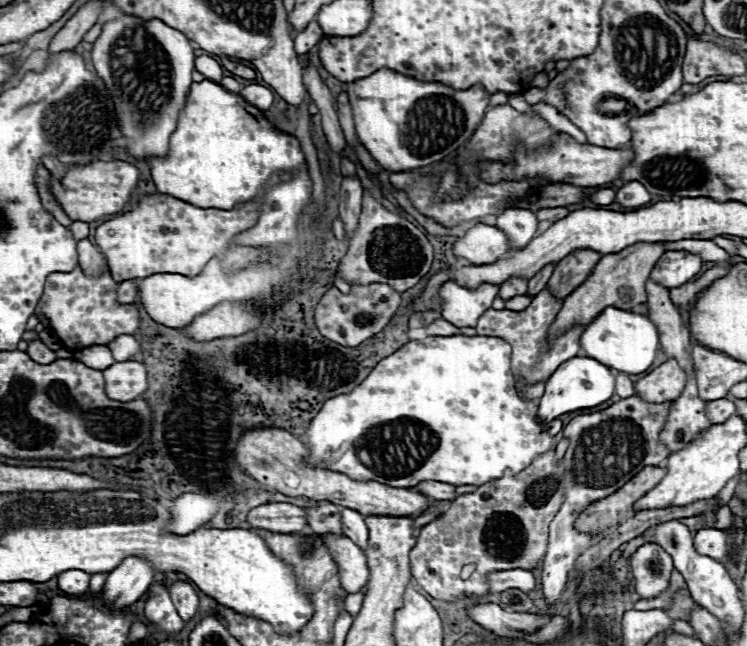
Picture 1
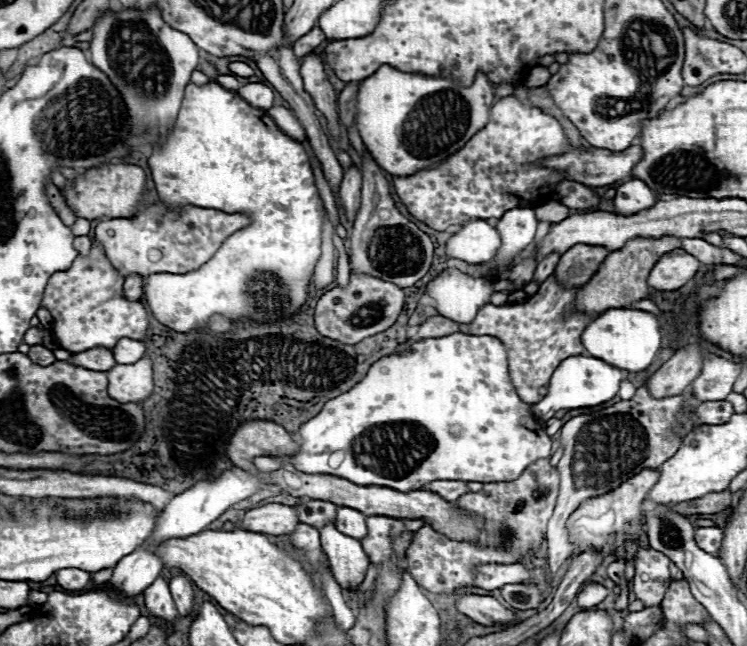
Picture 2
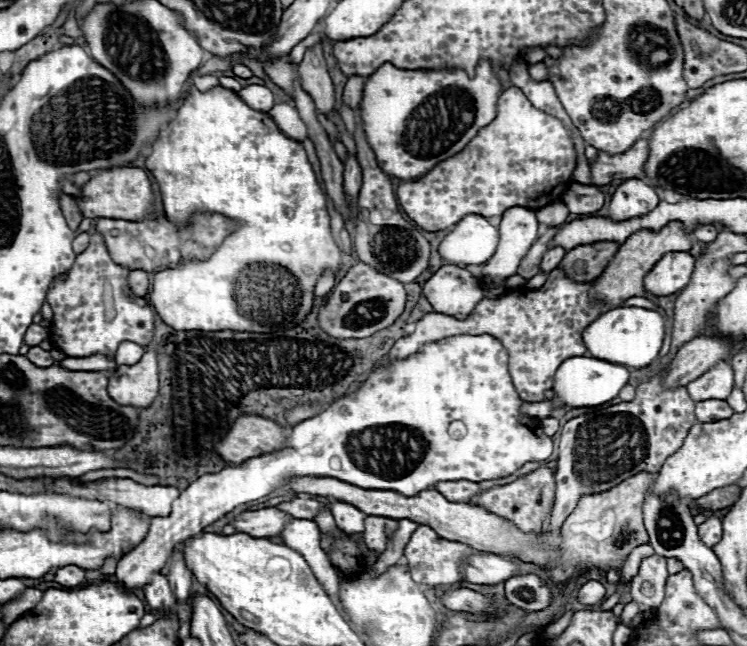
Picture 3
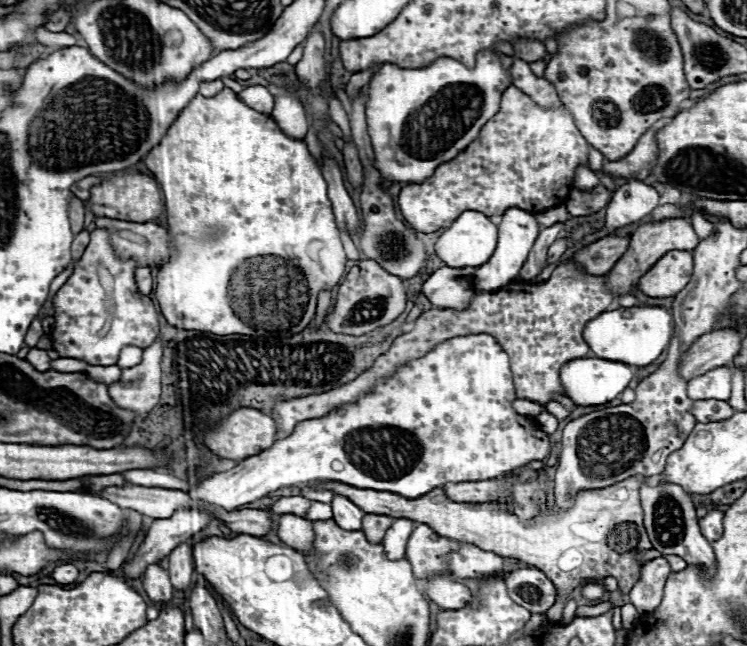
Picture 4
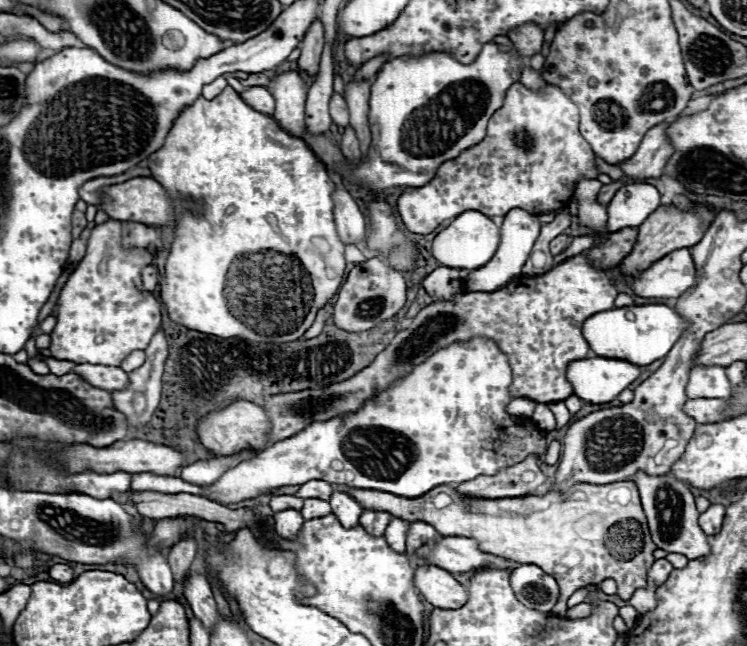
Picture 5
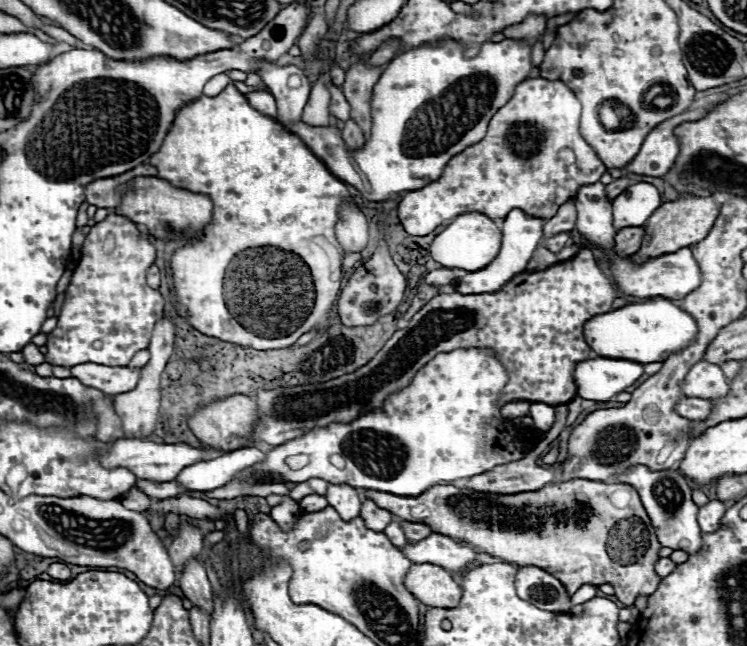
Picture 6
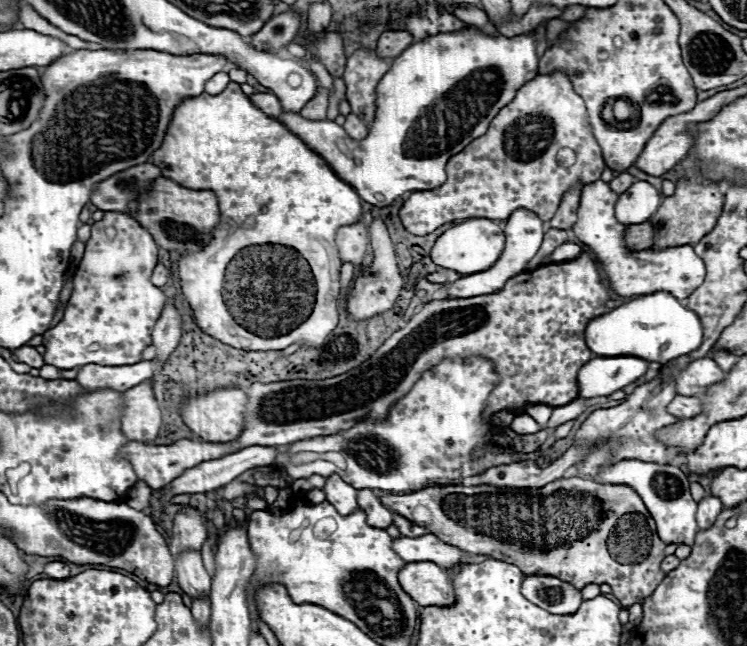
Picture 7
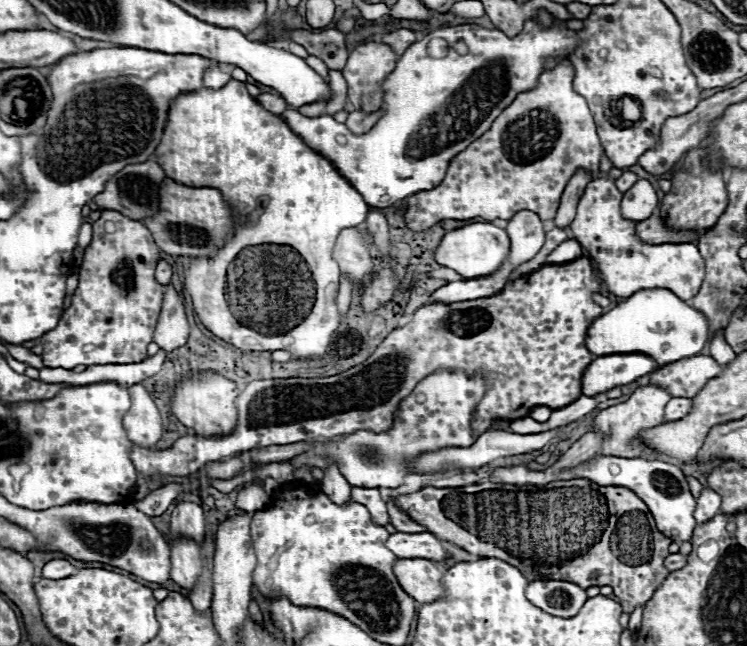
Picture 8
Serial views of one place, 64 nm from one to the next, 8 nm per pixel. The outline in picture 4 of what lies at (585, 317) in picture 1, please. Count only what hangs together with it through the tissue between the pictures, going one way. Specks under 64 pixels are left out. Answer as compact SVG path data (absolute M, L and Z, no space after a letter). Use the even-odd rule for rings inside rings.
M664 218L662 222L650 220L650 222L640 224L638 230L632 234L632 240L630 240L626 254L614 264L614 268L606 276L608 290L614 296L632 292L634 286L638 284L638 280L642 278L642 274L646 274L646 270L650 270L652 264L656 264L666 252L670 252L670 250L692 250L692 248L696 248L698 242L700 242L700 238L692 228L690 218Z

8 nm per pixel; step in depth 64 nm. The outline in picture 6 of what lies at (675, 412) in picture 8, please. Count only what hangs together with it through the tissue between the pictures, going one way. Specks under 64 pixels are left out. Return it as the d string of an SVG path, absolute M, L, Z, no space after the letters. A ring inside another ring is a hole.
M682 398L682 402L678 402L674 410L688 420L704 420L712 410L712 402L704 398Z

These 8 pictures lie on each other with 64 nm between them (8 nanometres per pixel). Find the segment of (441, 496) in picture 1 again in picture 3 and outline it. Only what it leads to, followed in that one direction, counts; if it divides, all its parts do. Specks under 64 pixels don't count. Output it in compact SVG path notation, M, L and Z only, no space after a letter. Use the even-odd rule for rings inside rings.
M438 482L434 488L450 502L472 502L474 496L484 492L478 482Z

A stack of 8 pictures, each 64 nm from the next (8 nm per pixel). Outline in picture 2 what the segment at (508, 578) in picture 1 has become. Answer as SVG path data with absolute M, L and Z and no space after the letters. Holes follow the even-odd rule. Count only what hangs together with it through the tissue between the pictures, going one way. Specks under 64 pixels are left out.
M486 564L474 568L474 584L484 590L502 588L504 584L526 584L530 582L530 574L522 564L506 566L506 564Z

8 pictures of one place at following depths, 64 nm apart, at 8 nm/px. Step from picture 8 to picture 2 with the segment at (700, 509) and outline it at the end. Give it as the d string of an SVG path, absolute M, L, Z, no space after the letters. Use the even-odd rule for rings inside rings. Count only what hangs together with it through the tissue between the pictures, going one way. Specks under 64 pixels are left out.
M720 526L696 528L696 542L702 550L718 556L718 550L720 550L720 544L722 544L722 528Z

